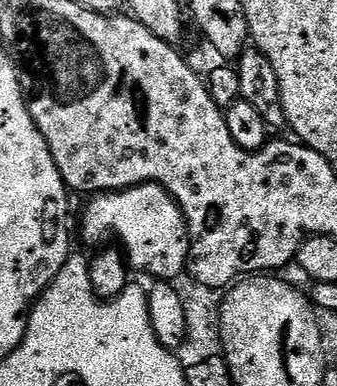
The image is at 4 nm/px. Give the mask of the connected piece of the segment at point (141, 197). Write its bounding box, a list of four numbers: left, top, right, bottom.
[81,182,190,280]

